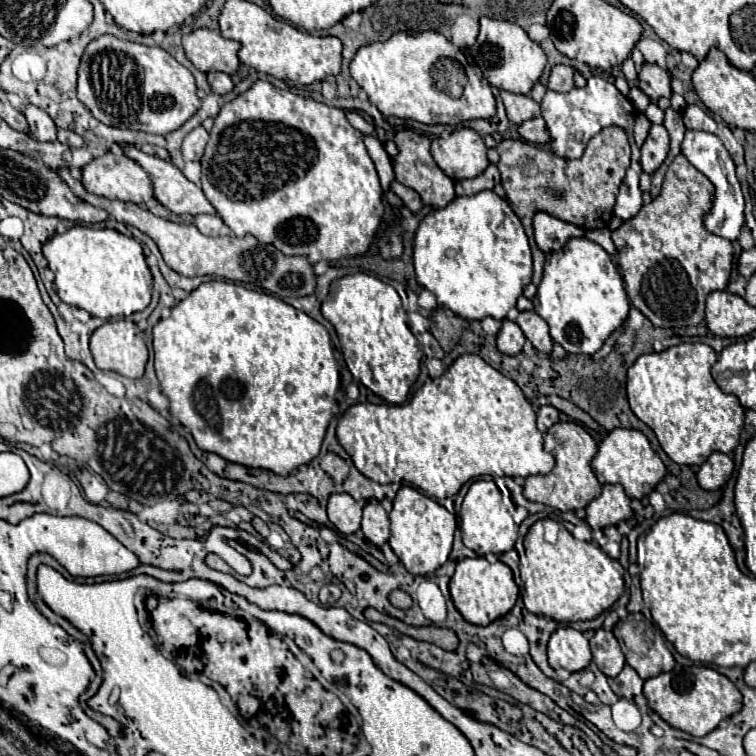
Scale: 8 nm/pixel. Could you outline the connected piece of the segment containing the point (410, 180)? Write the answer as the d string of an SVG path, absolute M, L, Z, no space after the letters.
M398 131L394 137L400 153L392 159L394 165L394 179L410 189L414 189L424 205L432 205L432 207L446 207L454 197L454 181L450 177L444 175L444 171L434 163L432 155L430 155L430 139L424 135L416 135L414 131Z

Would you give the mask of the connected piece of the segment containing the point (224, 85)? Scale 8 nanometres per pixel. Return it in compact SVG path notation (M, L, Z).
M218 71L208 73L208 83L210 83L212 91L218 93L218 95L226 95L226 93L230 93L232 87L234 87L230 75L226 75L226 73L218 73Z

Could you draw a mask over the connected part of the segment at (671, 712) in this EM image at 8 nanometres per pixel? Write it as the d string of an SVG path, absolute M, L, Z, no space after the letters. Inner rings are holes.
M690 665L678 671L660 673L644 681L644 697L648 707L654 709L666 723L682 729L694 737L704 737L718 727L722 719L732 717L742 707L742 695L734 683L718 671L704 665Z

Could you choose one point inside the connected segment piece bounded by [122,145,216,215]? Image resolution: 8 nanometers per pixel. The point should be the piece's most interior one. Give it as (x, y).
(171, 188)

